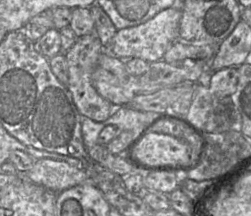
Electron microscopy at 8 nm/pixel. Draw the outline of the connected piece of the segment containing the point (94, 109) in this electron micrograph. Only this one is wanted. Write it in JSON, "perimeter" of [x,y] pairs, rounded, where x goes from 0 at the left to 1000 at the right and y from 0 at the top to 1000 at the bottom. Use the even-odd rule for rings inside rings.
{"perimeter":[[[378,134],[367,153],[319,167],[259,245],[271,301],[271,417],[327,537],[382,565],[430,551],[458,491],[402,449],[367,389],[367,338],[406,245],[422,245]]]}

